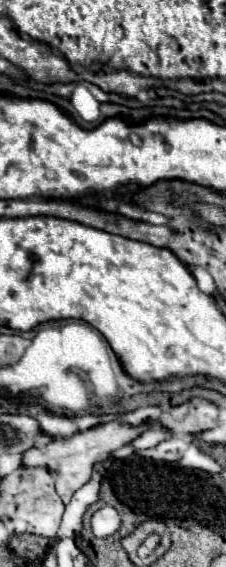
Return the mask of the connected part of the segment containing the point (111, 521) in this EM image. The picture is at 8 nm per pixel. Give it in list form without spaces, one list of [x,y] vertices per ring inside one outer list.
[[[104,507],[100,512],[96,512],[91,518],[91,528],[97,538],[111,536],[119,530],[121,519],[119,513],[110,507]]]

